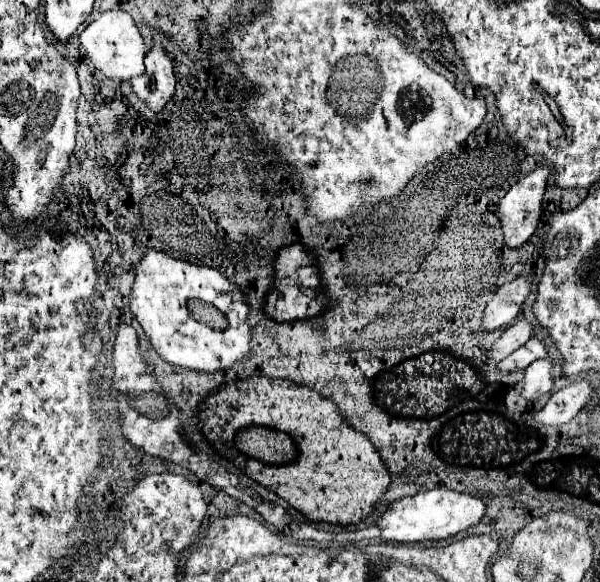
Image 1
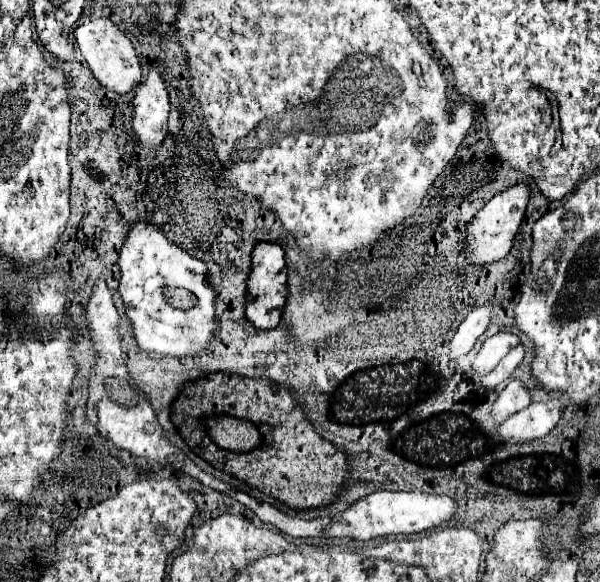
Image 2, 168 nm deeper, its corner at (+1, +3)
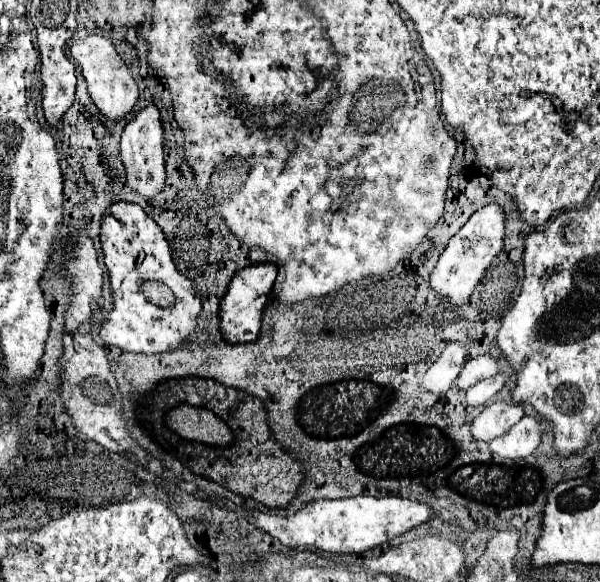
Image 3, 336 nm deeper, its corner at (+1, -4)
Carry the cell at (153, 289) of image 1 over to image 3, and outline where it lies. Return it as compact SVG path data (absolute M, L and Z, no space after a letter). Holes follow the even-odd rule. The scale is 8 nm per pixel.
M116 201L102 217L100 243L112 287L112 307L104 315L100 327L100 337L104 343L122 351L146 355L176 349L176 345L194 331L202 301L194 283L172 263L170 247L162 229L144 213L140 205ZM142 279L156 281L146 281L140 285Z

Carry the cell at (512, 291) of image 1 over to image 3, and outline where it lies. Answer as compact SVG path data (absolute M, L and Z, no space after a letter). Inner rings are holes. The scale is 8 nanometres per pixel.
M454 343L442 351L442 355L436 359L436 363L430 365L430 369L426 371L420 387L424 393L430 395L444 395L454 379L458 377L462 365L464 365L464 357L466 357L466 349L460 343ZM452 347L452 349L450 349Z

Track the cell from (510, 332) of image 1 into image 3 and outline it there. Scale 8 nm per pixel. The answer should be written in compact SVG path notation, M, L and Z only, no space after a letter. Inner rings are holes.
M480 355L476 359L470 359L470 361L464 363L460 375L456 377L456 387L462 389L462 391L466 391L476 381L482 381L486 377L496 375L498 367L500 367L500 359L490 357L490 355Z

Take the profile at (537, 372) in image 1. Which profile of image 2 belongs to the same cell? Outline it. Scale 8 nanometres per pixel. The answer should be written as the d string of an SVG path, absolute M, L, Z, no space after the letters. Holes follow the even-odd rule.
M512 380L498 396L498 400L494 402L494 418L498 422L504 422L506 418L510 418L512 414L520 412L522 408L526 408L532 402L532 392L526 388L526 384L522 380Z

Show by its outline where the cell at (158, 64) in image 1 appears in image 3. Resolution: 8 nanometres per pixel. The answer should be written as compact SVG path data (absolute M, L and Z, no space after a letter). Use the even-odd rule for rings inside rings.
M150 103L146 109L142 109L126 127L120 141L120 159L126 169L126 183L130 189L140 193L142 197L150 199L158 195L164 187L166 171L164 171L164 151L162 151L162 123L160 123L160 111L154 103Z

